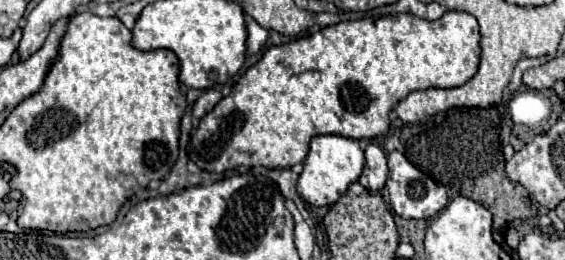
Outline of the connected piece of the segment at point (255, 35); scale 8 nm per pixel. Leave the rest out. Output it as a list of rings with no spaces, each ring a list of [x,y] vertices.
[[[248,18],[248,54],[260,52],[266,40],[268,40],[268,32],[254,18]]]

